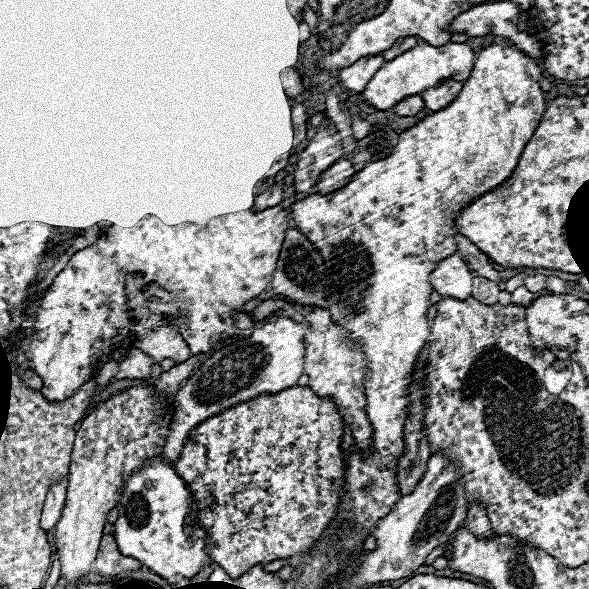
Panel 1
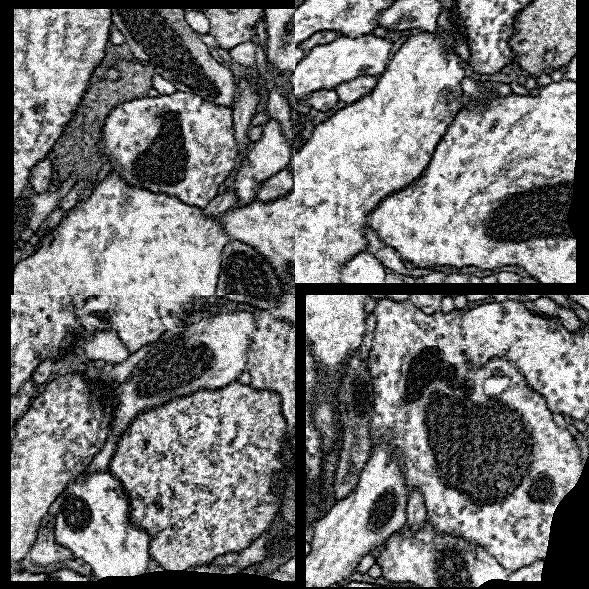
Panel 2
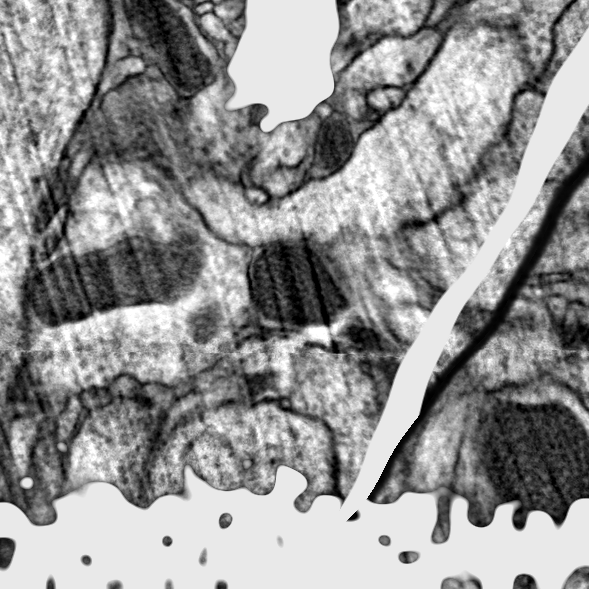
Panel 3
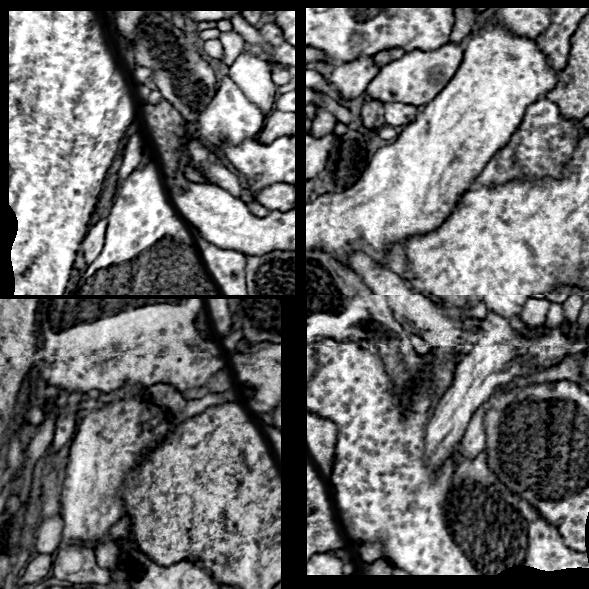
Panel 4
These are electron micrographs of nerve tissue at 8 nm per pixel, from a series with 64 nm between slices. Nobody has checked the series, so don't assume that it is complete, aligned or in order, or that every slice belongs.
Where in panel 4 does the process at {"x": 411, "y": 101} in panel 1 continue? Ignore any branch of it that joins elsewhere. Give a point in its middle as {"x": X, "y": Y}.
{"x": 373, "y": 112}

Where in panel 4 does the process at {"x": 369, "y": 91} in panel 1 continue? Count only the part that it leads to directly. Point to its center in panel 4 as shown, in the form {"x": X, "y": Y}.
{"x": 418, "y": 78}

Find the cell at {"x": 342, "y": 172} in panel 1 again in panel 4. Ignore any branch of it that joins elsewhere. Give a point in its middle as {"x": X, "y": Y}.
{"x": 278, "y": 197}

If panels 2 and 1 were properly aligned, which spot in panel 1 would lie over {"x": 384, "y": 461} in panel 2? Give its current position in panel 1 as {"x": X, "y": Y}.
{"x": 446, "y": 456}

